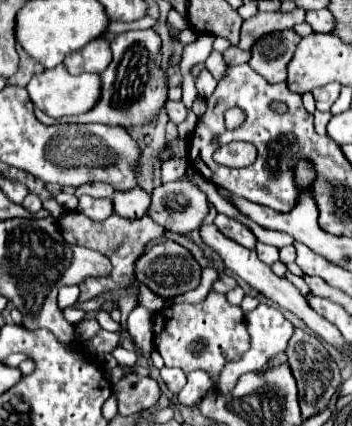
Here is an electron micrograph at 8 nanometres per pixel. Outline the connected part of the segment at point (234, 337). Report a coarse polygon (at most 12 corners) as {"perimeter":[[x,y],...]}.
{"perimeter":[[214,289],[156,311],[166,367],[206,371],[250,349],[240,307]]}

